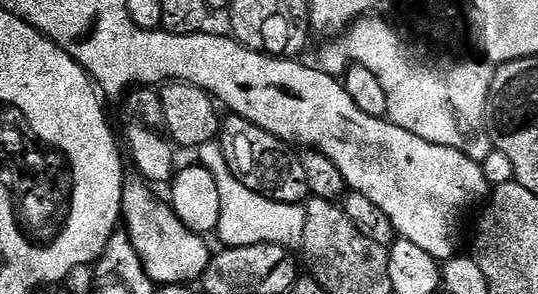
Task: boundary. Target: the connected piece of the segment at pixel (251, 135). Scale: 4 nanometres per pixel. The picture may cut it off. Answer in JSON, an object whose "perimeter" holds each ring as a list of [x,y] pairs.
{"perimeter":[[[235,114],[223,121],[222,132],[225,137],[228,135],[226,151],[243,184],[283,204],[303,205],[312,196],[304,157],[299,151],[295,152],[297,149],[289,141],[278,138],[262,126]]]}

